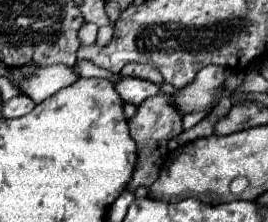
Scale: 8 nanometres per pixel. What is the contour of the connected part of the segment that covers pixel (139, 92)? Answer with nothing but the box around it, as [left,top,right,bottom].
[115,78,159,106]

